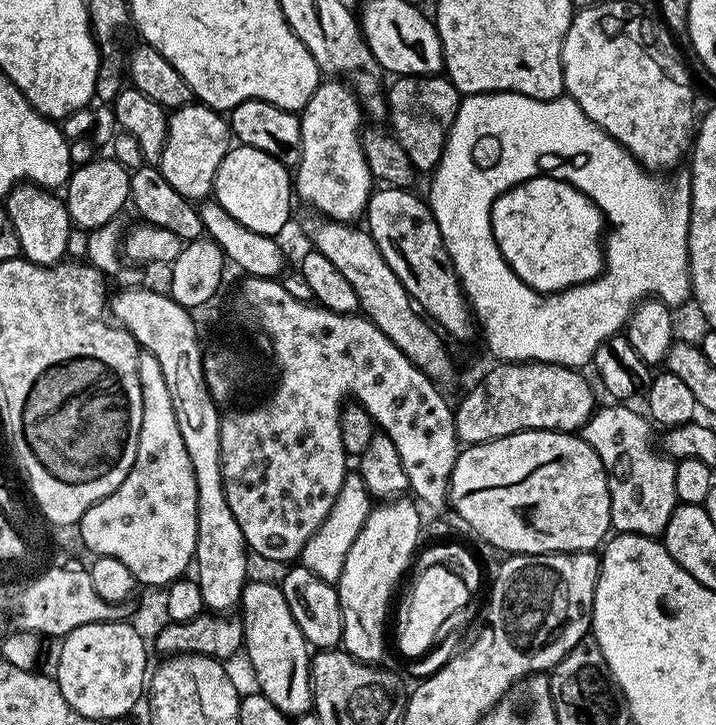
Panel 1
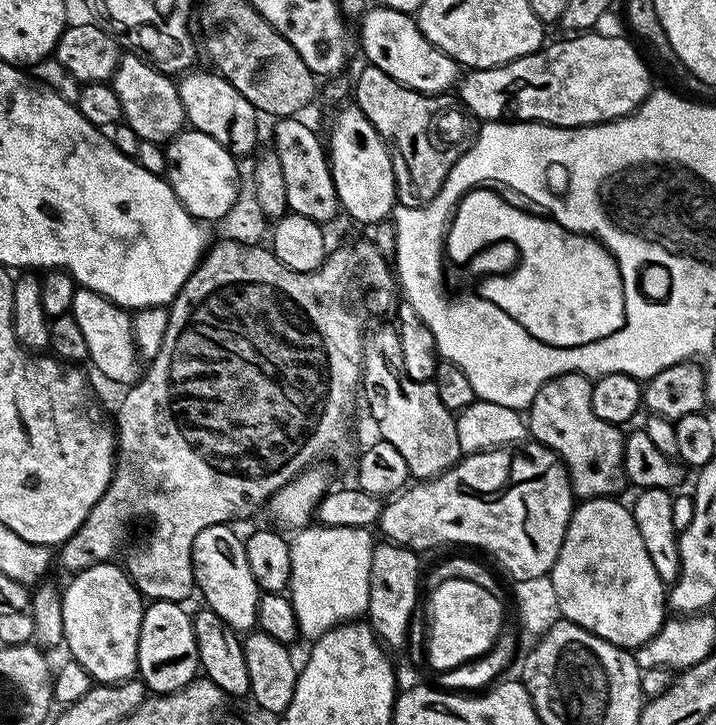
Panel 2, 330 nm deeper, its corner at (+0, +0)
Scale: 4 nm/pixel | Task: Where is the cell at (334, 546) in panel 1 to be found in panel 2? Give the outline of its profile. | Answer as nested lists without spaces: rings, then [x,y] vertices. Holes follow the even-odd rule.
[[[309,526],[301,528],[290,540],[290,566],[292,577],[287,591],[294,606],[300,636],[315,642],[322,634],[329,632],[338,624],[356,622],[367,613],[370,602],[370,562],[374,547],[373,533],[367,528],[354,526]]]

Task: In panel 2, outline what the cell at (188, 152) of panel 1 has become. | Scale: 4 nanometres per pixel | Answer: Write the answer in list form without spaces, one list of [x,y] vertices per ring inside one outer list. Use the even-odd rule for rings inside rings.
[[[121,55],[116,67],[116,73],[112,76],[110,83],[112,89],[118,94],[123,123],[128,124],[130,130],[134,130],[134,134],[138,134],[141,141],[145,140],[146,142],[154,142],[164,146],[167,145],[168,141],[173,140],[177,134],[185,131],[186,121],[182,110],[182,98],[178,98],[177,81],[169,73],[159,72],[153,64],[149,64],[144,59],[143,55]]]

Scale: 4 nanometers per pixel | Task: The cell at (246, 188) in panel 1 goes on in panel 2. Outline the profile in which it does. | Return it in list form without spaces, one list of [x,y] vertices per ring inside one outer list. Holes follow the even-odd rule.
[[[185,130],[168,141],[164,148],[166,166],[164,176],[182,206],[201,222],[215,222],[222,218],[242,193],[237,157],[227,152],[210,134]]]

